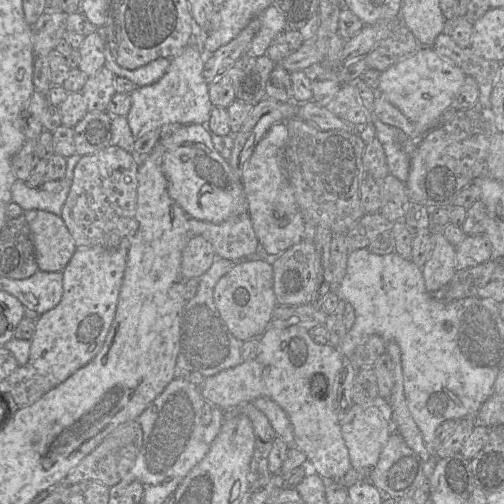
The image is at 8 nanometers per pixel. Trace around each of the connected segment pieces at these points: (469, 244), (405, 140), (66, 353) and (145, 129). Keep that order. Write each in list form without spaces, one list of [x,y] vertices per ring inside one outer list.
[[[485,235],[467,236],[456,247],[456,272],[475,267],[492,257],[492,246]]]
[[[374,117],[372,123],[359,130],[359,136],[366,144],[377,137],[386,155],[389,174],[406,184],[411,156],[417,141],[400,129],[387,125]]]
[[[78,247],[62,270],[61,301],[36,320],[28,362],[45,375],[53,387],[89,363],[102,348],[115,320],[127,256],[128,249]]]
[[[194,43],[188,45],[182,53],[170,59],[166,73],[156,82],[140,86],[130,93],[131,108],[126,116],[130,129],[136,139],[167,124],[207,124],[213,110],[209,98],[209,83],[203,77],[205,55],[200,53]]]

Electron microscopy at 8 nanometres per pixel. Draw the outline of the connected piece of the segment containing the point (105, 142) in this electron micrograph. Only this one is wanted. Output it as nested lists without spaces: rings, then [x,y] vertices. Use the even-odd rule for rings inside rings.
[[[106,111],[88,112],[85,117],[73,127],[76,154],[80,156],[89,155],[112,145],[113,116],[118,115],[110,115],[110,113]]]

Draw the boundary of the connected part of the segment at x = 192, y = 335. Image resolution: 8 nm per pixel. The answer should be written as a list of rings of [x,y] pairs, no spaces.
[[[216,258],[211,267],[200,276],[196,294],[187,301],[181,312],[180,333],[176,368],[178,371],[213,376],[243,362],[242,341],[235,338],[222,320],[213,299],[214,287],[221,277],[230,271],[235,262]]]

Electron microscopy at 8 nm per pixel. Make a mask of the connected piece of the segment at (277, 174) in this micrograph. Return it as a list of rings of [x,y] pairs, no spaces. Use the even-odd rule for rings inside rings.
[[[286,122],[273,125],[257,144],[241,173],[247,211],[260,250],[265,254],[266,259],[273,259],[302,241],[305,228],[305,217],[283,167],[283,150],[287,139]]]

